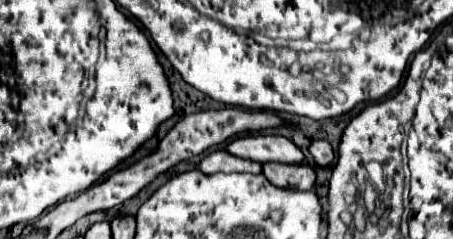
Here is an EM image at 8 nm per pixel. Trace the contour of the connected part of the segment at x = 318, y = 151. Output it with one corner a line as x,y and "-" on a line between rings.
314,141
314,143
310,145
310,153
312,153
314,161
316,161
318,165
322,165
322,167
330,165
332,159
334,159
334,151
332,151
332,145
330,145
328,141

